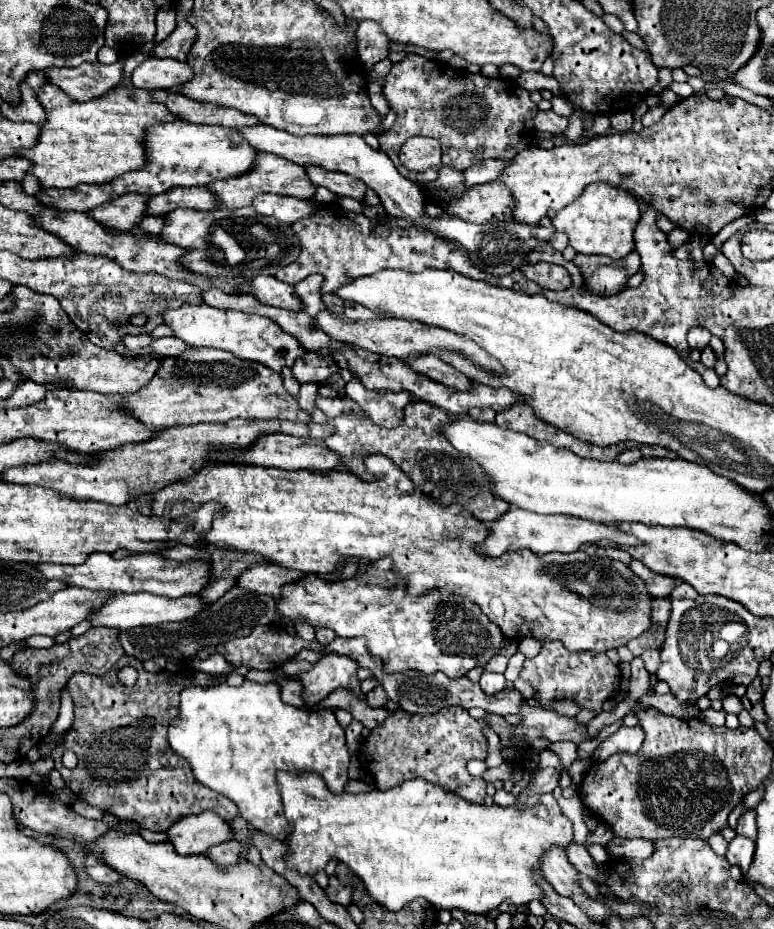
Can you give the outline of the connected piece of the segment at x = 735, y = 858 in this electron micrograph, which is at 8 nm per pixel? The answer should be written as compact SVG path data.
M736 836L728 846L726 860L740 866L742 872L746 872L752 864L752 858L754 858L754 840L744 838L744 836Z

